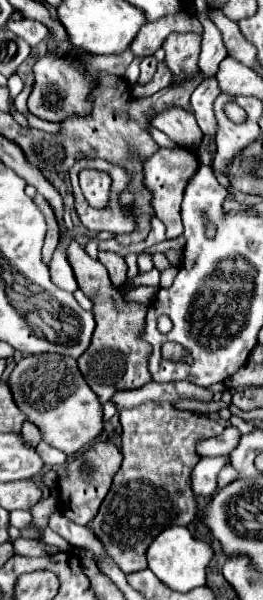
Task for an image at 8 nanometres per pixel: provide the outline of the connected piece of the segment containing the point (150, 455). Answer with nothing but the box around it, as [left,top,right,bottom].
[88,402,226,574]

